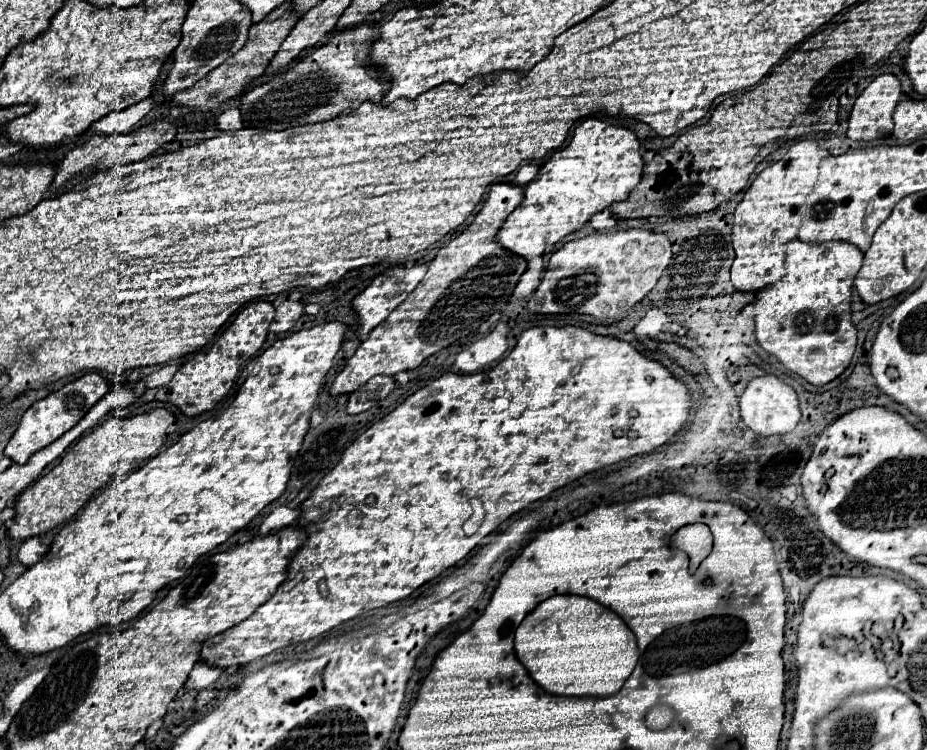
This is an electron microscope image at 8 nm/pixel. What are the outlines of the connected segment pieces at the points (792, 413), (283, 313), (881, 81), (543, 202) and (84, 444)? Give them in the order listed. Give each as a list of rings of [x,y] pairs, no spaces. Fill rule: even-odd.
[[[765,374],[759,378],[753,378],[749,382],[749,386],[745,388],[743,396],[739,398],[739,408],[741,408],[741,416],[743,422],[761,436],[771,436],[771,434],[787,434],[791,432],[799,418],[801,418],[801,410],[799,410],[799,400],[795,390],[785,384],[783,380],[779,380],[777,376]]]
[[[285,300],[283,304],[277,306],[277,312],[275,312],[275,318],[269,326],[271,332],[275,334],[283,334],[287,332],[303,314],[303,304],[301,302],[295,302],[295,300]]]
[[[893,74],[877,76],[855,100],[847,138],[877,140],[893,130],[893,110],[901,100],[901,84]]]
[[[587,118],[575,128],[571,142],[553,152],[539,168],[535,180],[525,186],[523,202],[503,222],[495,240],[525,260],[543,256],[547,246],[553,246],[567,234],[579,230],[593,214],[609,208],[613,202],[627,200],[633,186],[639,184],[641,172],[643,158],[637,136],[607,120]]]
[[[155,408],[133,418],[111,416],[101,426],[93,428],[91,434],[81,436],[51,472],[37,478],[19,494],[15,502],[15,524],[9,528],[9,536],[15,540],[27,540],[71,520],[99,488],[109,484],[115,476],[141,468],[153,458],[163,446],[167,428],[173,422],[175,418],[167,408]]]

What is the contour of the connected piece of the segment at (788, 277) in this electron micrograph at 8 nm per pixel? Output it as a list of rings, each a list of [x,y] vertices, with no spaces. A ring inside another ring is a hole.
[[[791,240],[785,256],[785,276],[759,292],[755,336],[759,346],[787,370],[813,386],[825,386],[851,364],[857,330],[851,322],[851,286],[861,268],[863,252],[847,242],[807,244]]]

